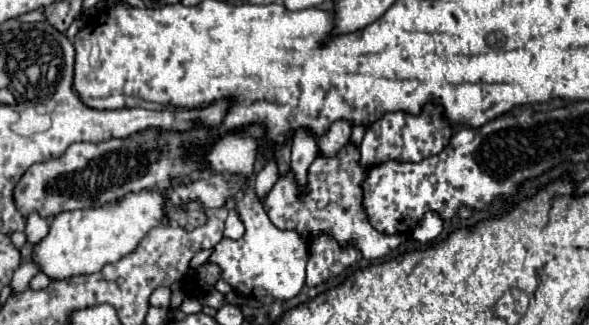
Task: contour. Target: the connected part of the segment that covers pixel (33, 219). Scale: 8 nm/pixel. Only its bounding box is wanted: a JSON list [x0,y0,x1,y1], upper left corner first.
[24,212,50,244]

